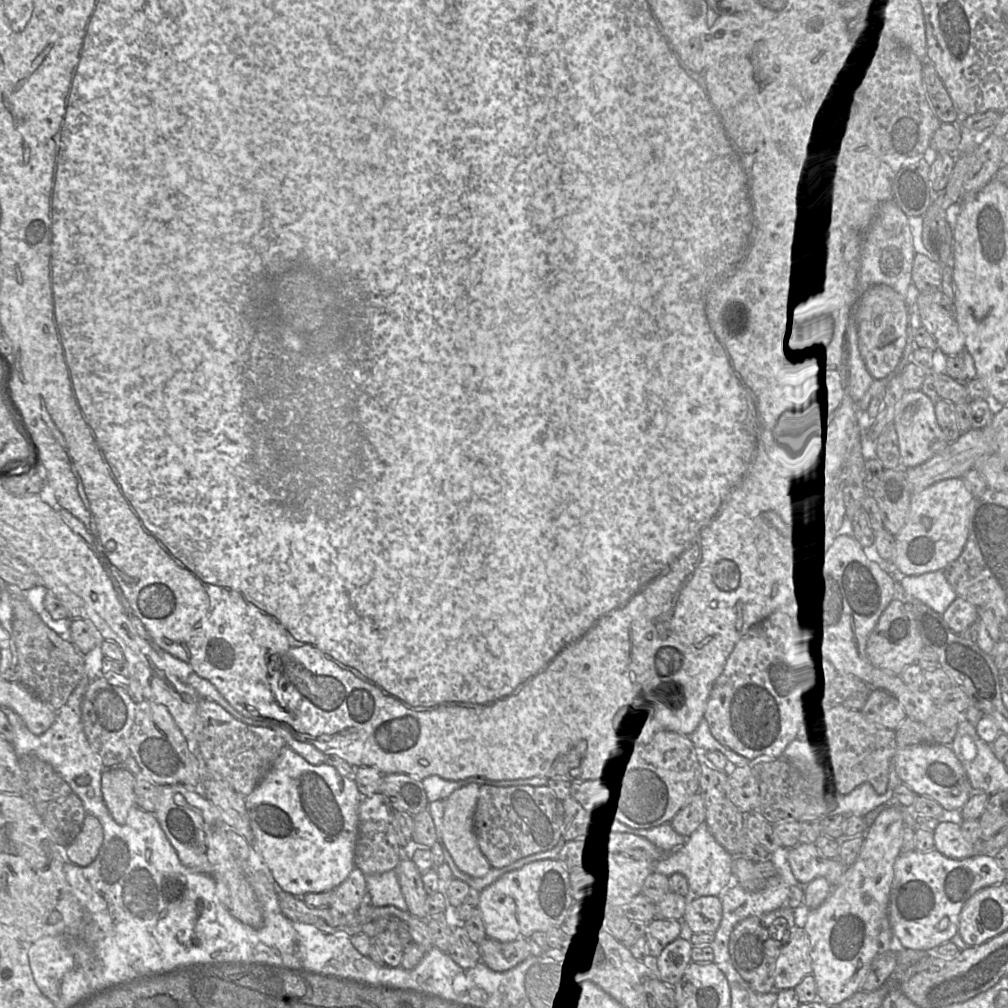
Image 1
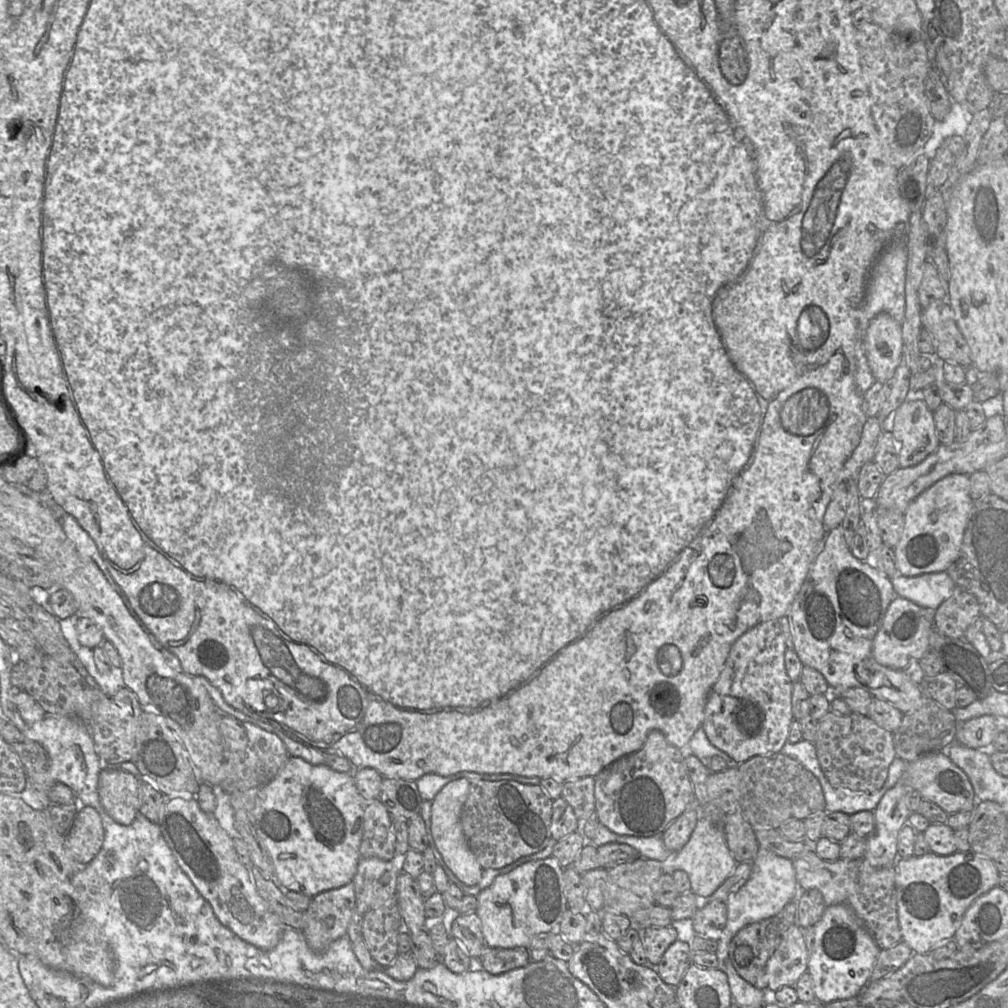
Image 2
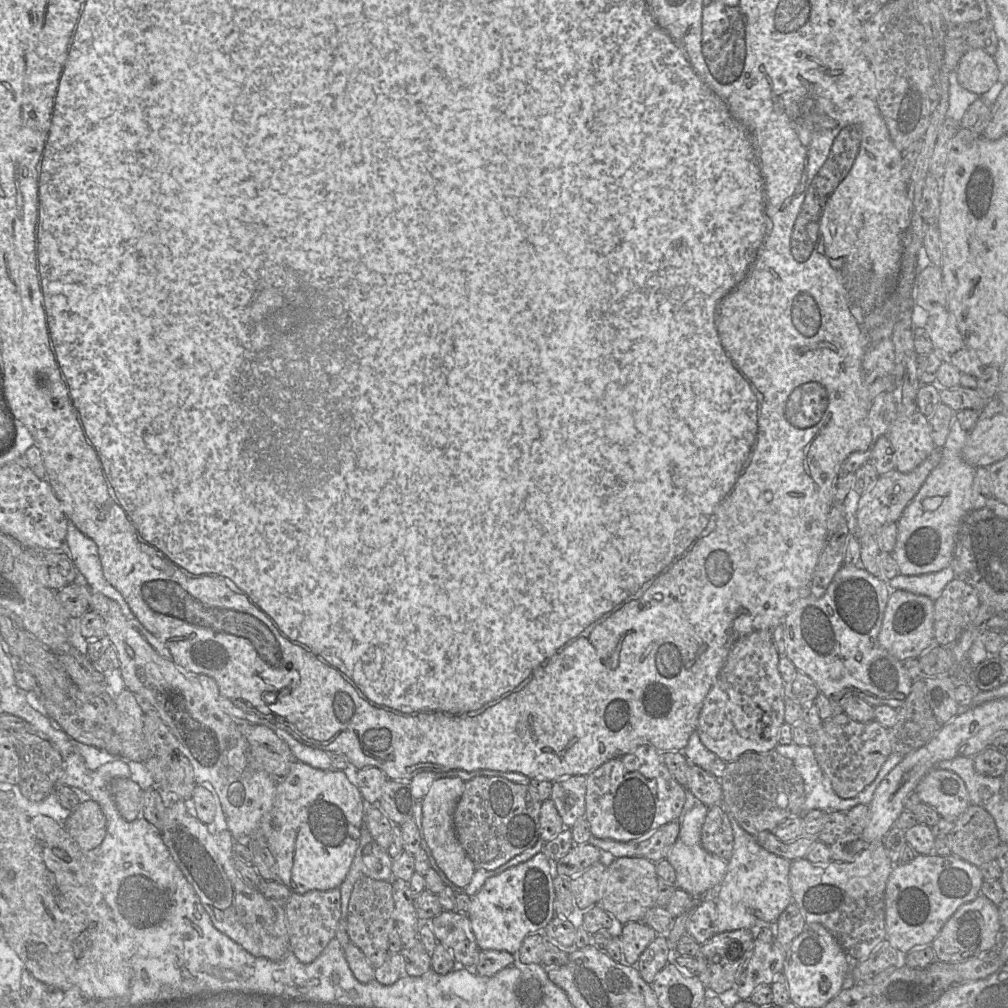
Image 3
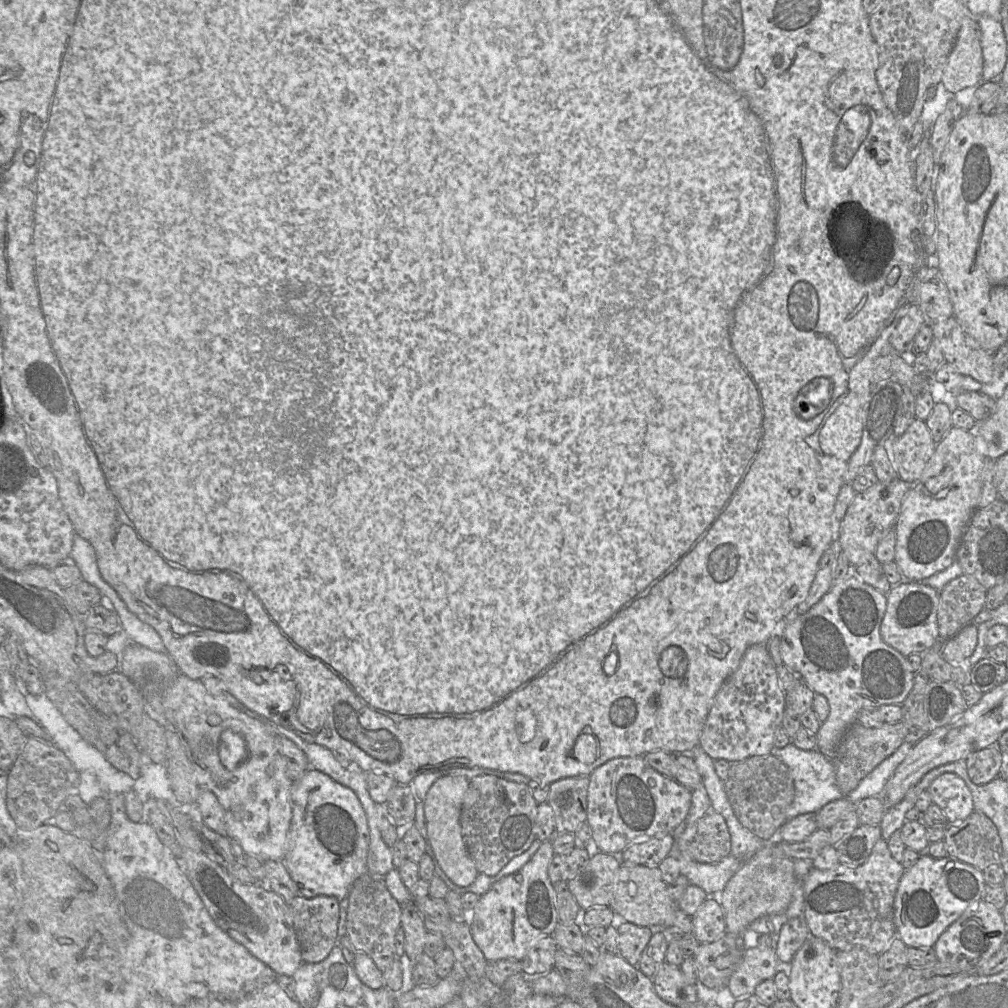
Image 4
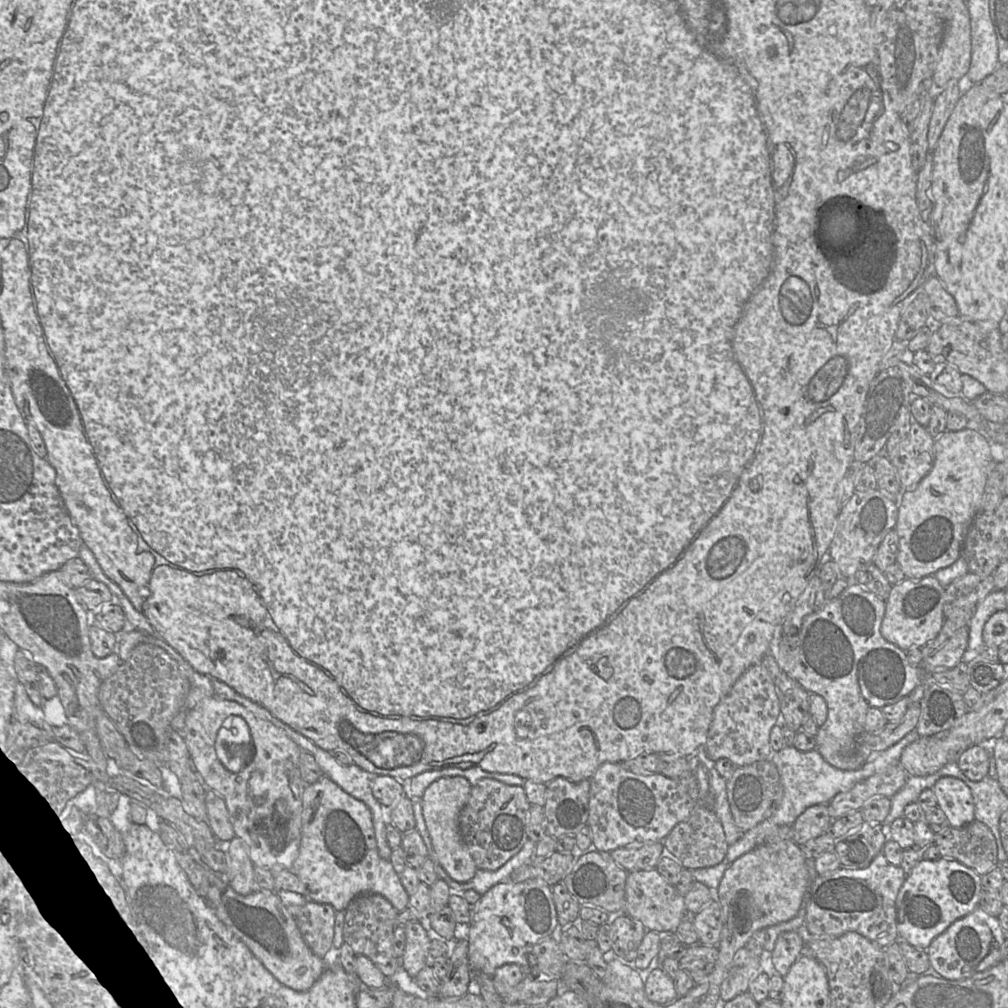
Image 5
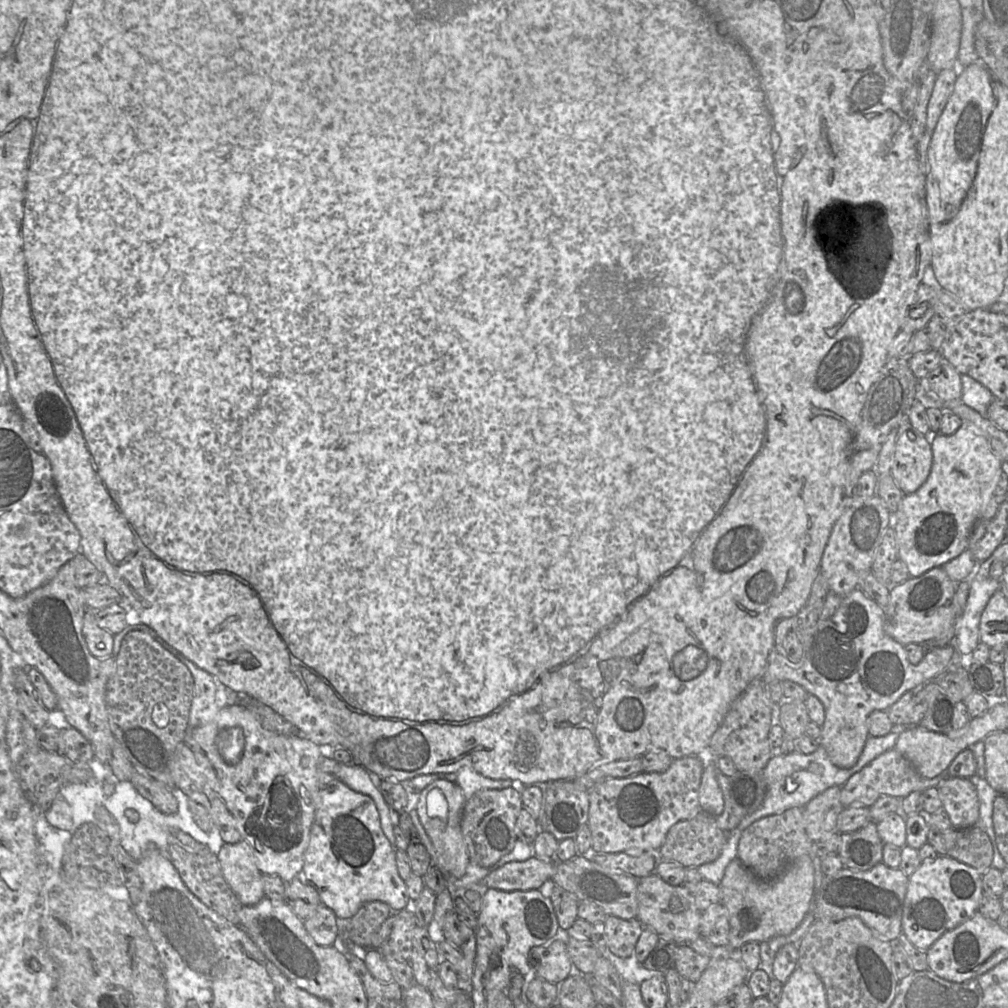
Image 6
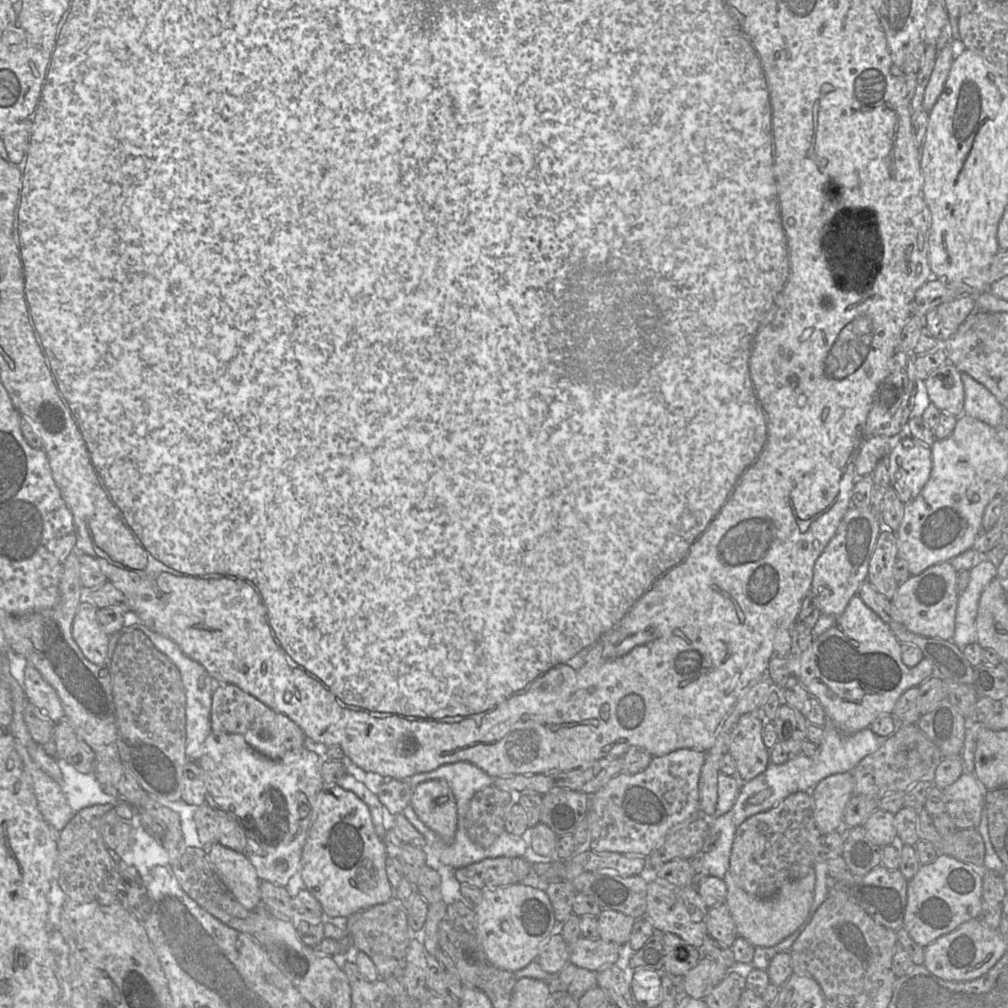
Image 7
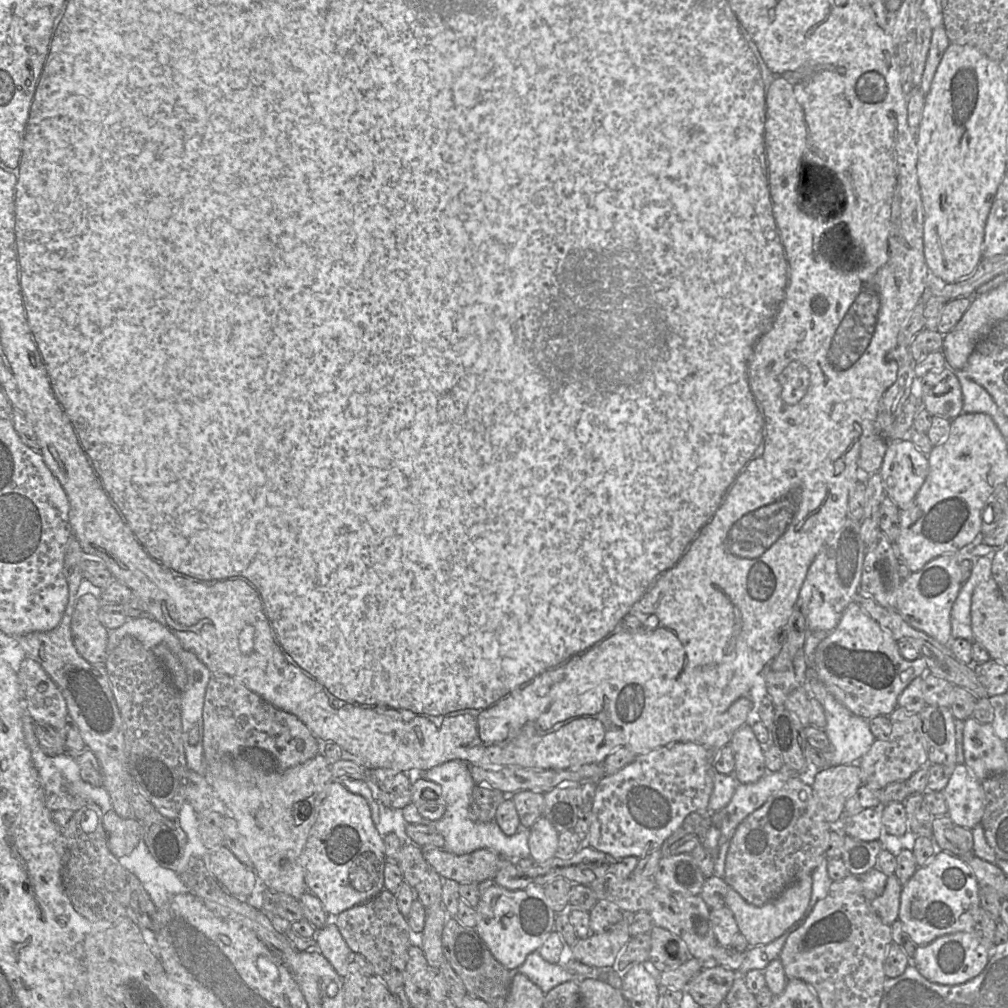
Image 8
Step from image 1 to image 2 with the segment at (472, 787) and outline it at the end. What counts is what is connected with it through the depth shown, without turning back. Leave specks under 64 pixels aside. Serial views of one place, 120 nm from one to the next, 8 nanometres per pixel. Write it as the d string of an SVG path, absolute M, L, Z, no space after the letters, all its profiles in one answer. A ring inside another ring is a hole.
M461 777L447 783L432 800L429 847L439 866L447 867L463 884L474 886L480 881L483 869L468 846L460 821L469 788L470 781Z

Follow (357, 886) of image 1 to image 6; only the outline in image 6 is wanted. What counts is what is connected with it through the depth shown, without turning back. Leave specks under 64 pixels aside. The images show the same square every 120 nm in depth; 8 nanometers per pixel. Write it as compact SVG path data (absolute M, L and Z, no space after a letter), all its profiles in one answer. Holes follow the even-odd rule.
M320 904L312 915L304 919L303 926L316 945L332 946L338 934L333 911Z

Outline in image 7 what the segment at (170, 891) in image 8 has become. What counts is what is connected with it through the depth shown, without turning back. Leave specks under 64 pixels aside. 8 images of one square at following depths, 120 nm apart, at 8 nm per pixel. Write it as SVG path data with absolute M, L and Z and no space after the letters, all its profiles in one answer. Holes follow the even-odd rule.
M133 806L133 817L129 821L133 827L133 843L129 851L119 857L126 864L134 866L147 885L153 867L170 868L169 856L164 847L143 828L140 812Z

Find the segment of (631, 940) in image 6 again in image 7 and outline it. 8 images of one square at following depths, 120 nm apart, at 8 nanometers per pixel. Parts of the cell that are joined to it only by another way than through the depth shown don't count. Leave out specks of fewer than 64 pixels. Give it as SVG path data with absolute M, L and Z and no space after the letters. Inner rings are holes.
M602 910L597 919L601 940L628 946L636 919L614 910Z

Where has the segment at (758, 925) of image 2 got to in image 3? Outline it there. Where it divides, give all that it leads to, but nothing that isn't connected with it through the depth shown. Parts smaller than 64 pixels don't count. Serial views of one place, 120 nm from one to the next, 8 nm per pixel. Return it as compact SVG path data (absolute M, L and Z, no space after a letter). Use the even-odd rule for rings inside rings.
M756 926L750 929L739 929L716 934L708 942L702 944L699 953L699 977L705 985L717 994L729 990L738 990L744 982L744 972L753 955L756 942L764 929Z

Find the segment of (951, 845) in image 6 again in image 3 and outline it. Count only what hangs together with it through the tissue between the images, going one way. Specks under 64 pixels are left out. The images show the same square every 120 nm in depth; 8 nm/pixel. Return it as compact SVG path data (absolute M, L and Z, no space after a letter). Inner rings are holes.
M970 805L956 819L953 837L953 854L981 866L1000 858L1002 839L991 813L980 805Z

